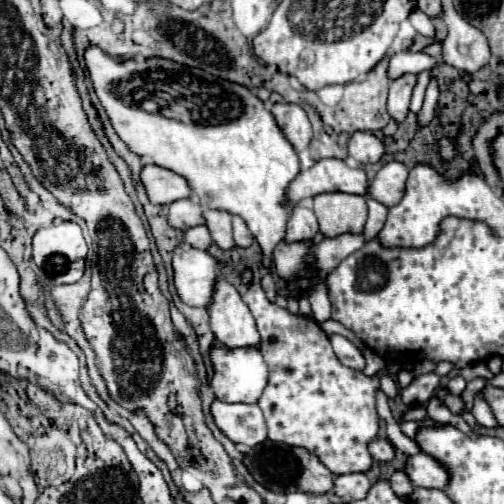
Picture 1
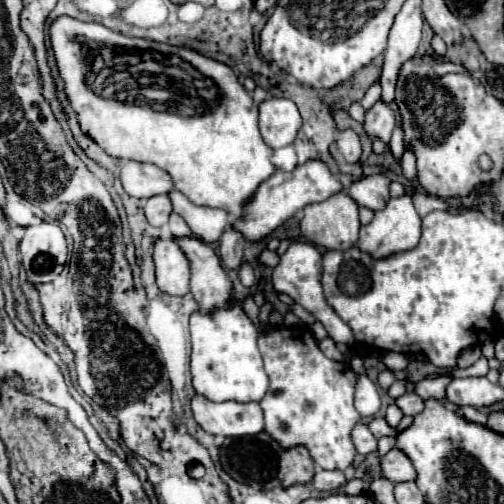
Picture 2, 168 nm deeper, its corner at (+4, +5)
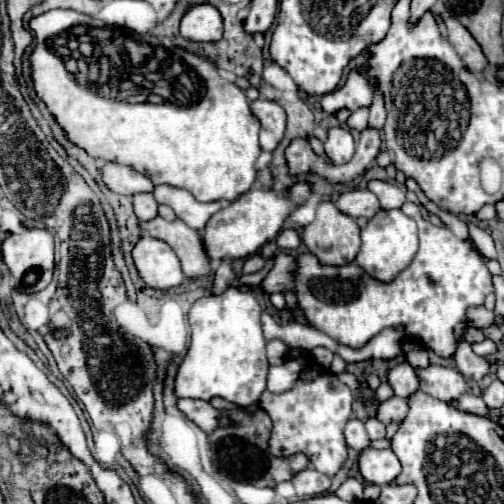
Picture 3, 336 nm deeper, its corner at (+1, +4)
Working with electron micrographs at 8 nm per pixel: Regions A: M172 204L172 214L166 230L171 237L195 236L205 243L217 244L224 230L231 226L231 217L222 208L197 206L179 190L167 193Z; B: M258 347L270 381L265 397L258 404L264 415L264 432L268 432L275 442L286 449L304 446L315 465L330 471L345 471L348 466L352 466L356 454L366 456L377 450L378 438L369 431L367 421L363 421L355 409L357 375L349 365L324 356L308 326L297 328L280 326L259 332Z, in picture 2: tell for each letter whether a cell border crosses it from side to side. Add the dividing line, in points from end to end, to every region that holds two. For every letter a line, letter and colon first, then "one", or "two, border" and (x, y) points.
A: two, border (172, 212), (174, 211), (183, 220), (192, 234)
B: two, border (363, 421), (358, 422), (350, 430), (350, 440), (357, 453)

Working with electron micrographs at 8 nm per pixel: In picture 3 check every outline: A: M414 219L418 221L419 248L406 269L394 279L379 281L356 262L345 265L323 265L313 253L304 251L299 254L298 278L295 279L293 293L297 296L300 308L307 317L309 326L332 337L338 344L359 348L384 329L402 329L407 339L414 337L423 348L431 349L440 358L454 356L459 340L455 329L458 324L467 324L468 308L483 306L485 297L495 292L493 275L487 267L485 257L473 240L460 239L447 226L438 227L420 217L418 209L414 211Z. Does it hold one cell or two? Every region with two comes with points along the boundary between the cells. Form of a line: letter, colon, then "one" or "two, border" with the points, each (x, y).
A: one

